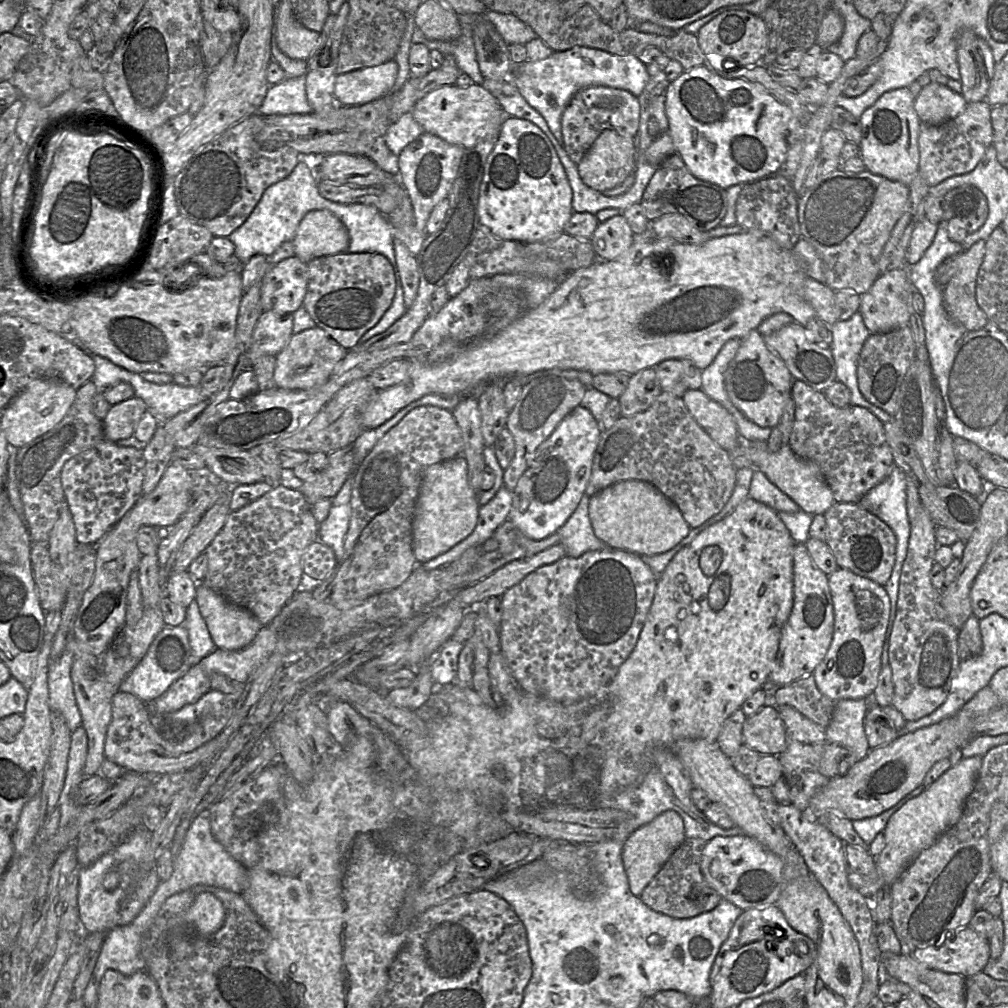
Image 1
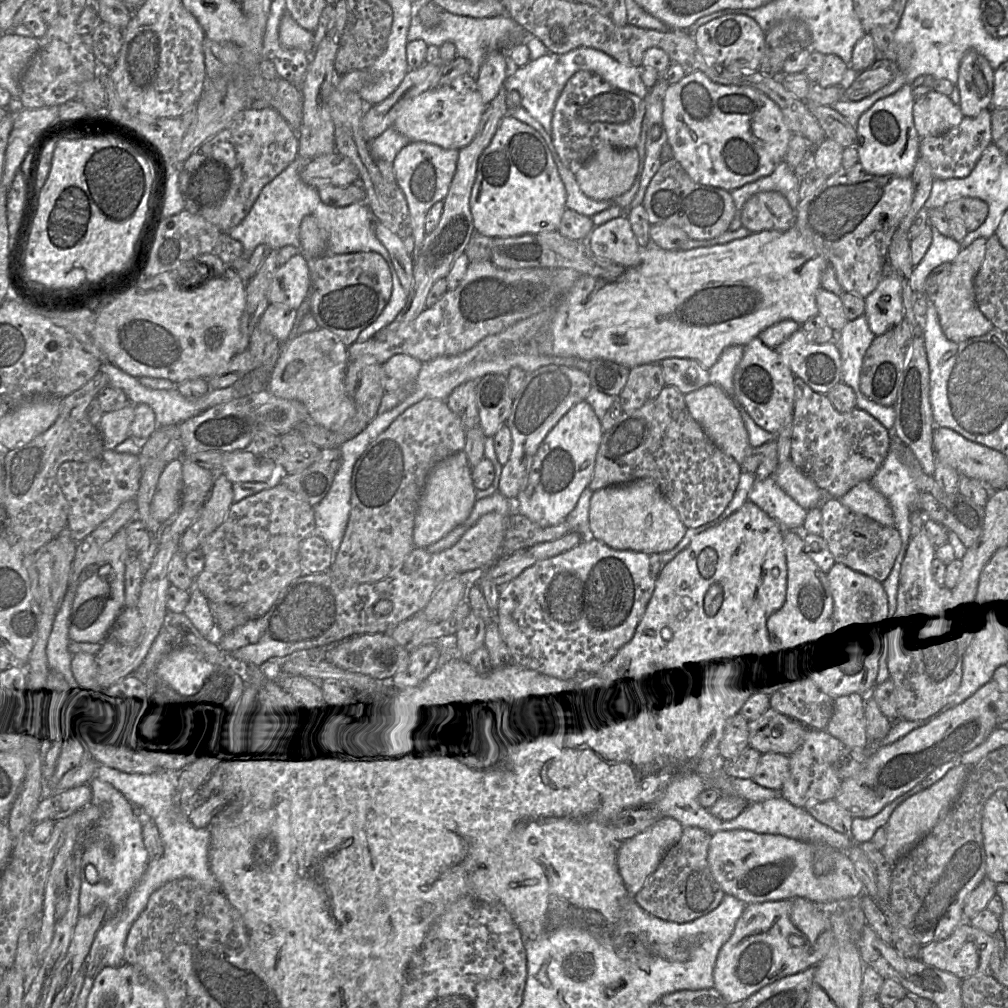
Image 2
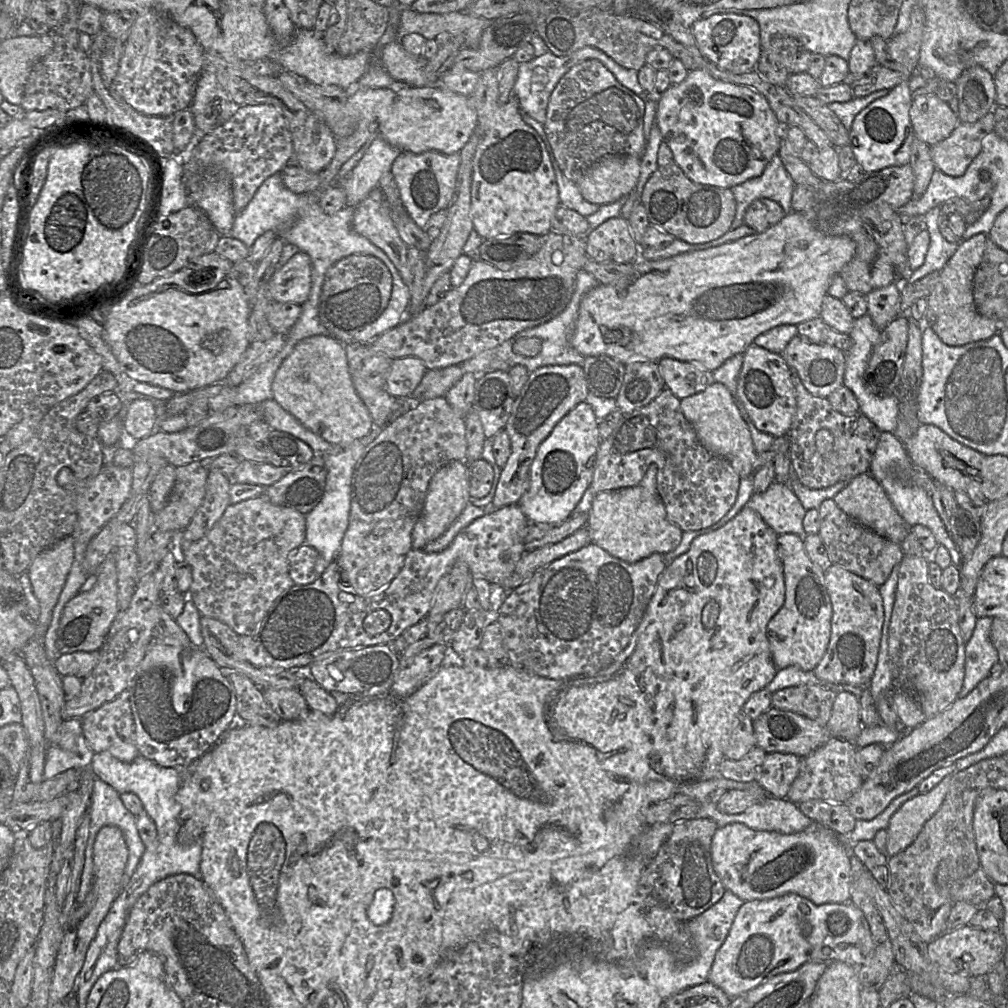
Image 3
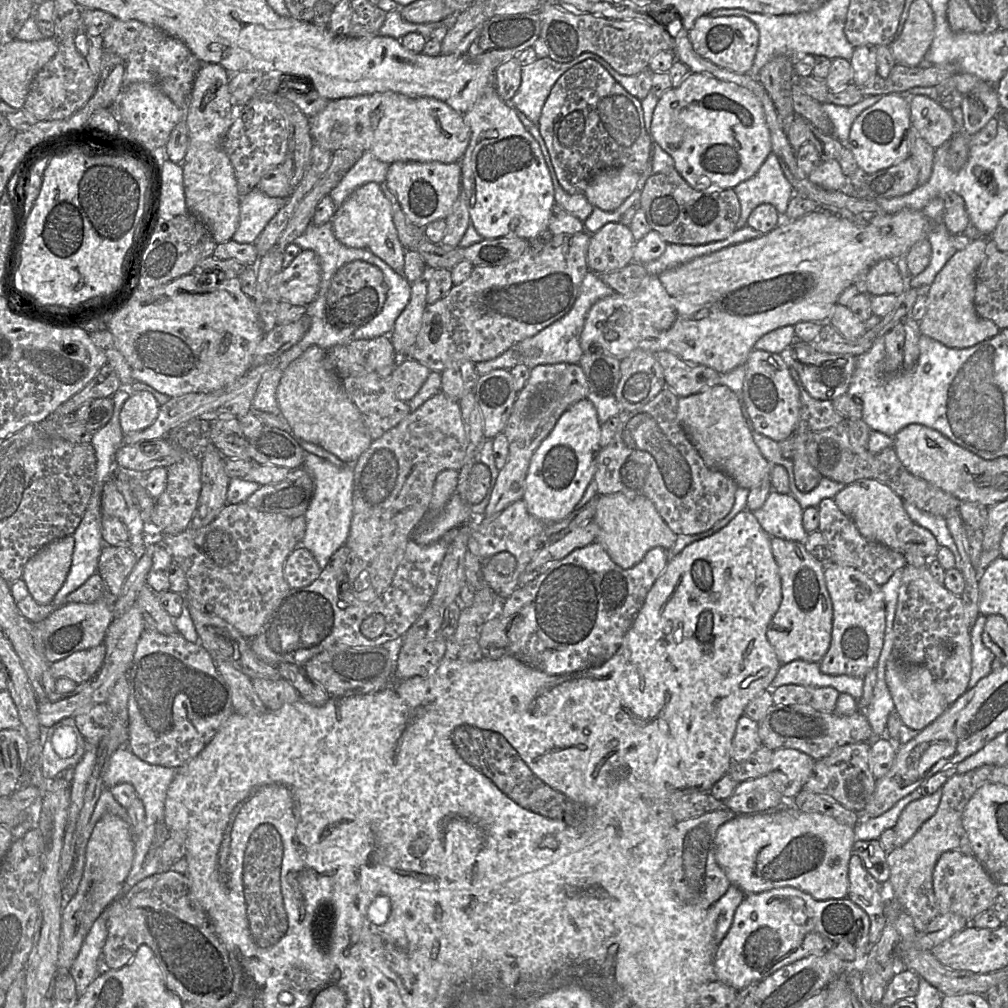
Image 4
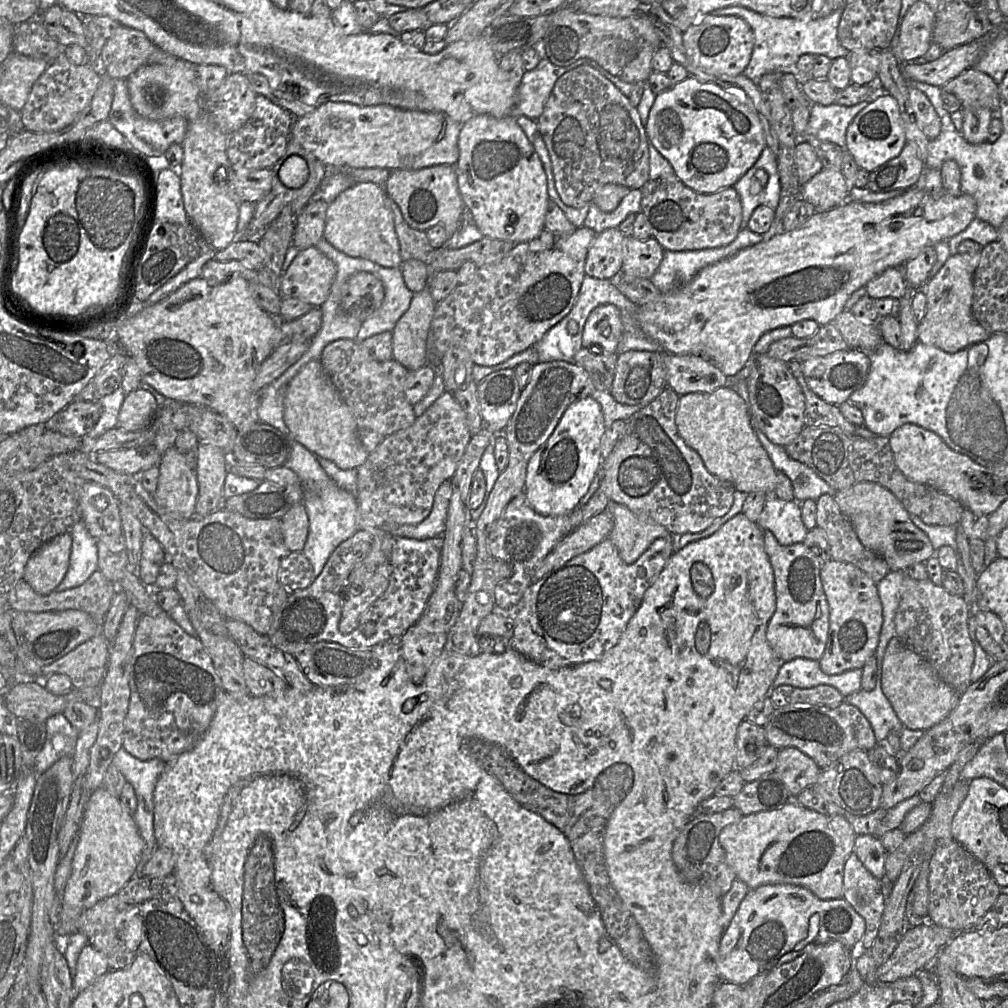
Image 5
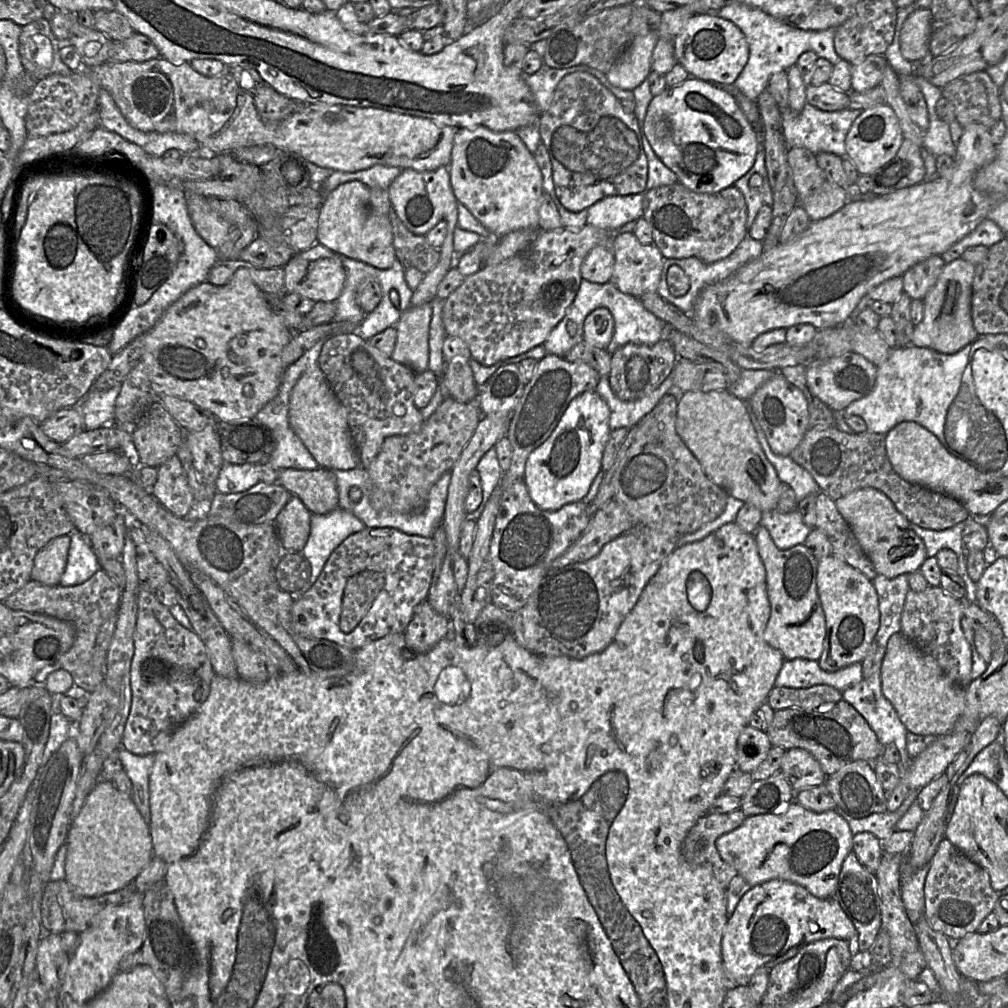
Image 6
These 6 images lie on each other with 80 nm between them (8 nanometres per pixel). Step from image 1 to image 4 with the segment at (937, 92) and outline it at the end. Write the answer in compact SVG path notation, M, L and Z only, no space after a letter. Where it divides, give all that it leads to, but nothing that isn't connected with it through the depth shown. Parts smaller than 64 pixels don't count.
M925 95L910 96L910 121L934 149L949 141L960 129L950 111Z

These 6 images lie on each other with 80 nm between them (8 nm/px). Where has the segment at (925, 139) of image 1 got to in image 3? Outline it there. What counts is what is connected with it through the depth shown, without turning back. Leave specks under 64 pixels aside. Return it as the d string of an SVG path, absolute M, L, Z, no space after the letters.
M993 111L974 123L961 123L944 140L930 147L936 169L951 177L962 176L982 148L982 140L994 130Z

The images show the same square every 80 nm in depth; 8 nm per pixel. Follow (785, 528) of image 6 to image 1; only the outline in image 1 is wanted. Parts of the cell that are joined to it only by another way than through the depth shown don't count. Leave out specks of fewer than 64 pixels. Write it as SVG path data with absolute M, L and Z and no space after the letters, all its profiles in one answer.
M754 470L749 489L749 497L766 504L776 512L796 513L803 511L760 470Z

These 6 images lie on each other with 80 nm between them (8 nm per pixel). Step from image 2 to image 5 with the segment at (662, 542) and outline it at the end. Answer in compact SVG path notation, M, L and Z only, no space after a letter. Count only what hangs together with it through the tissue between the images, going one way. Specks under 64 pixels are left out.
M609 501L606 510L613 519L609 539L627 564L634 563L656 539L673 536L662 525L639 518L622 504Z

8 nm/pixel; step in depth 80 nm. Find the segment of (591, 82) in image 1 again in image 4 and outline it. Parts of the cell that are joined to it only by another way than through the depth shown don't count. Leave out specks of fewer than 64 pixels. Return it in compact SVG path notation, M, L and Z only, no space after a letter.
M585 52L574 58L570 62L560 63L551 59L549 56L537 59L534 63L529 64L527 66L522 67L521 71L521 84L515 95L510 100L510 104L517 110L525 114L533 123L537 125L542 108L547 100L551 89L555 82L559 79L559 77L564 74L567 70L573 67L576 64L579 64L585 60L594 60L598 62L602 67L604 67L607 72L632 96L637 98L637 87L636 87L636 76L625 76L618 73L615 69L611 67L611 65L606 62L600 56Z

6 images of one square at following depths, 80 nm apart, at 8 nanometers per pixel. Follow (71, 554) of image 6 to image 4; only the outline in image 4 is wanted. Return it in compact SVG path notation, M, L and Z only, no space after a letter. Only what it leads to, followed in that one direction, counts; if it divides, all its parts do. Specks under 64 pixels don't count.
M96 479L95 490L87 510L75 532L72 564L67 578L55 595L52 604L59 608L65 598L78 589L94 573L98 572L99 558L105 543L101 534L101 492L103 482Z

